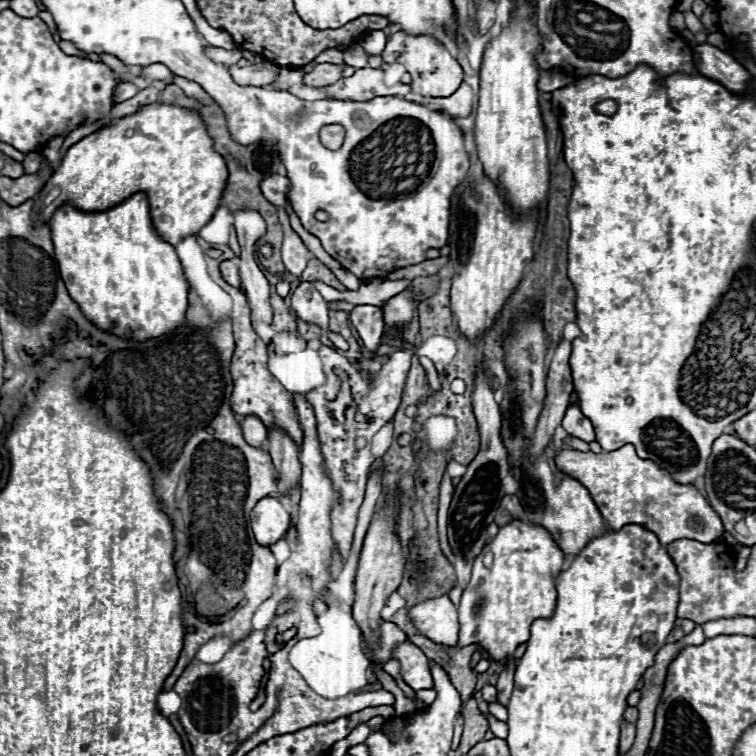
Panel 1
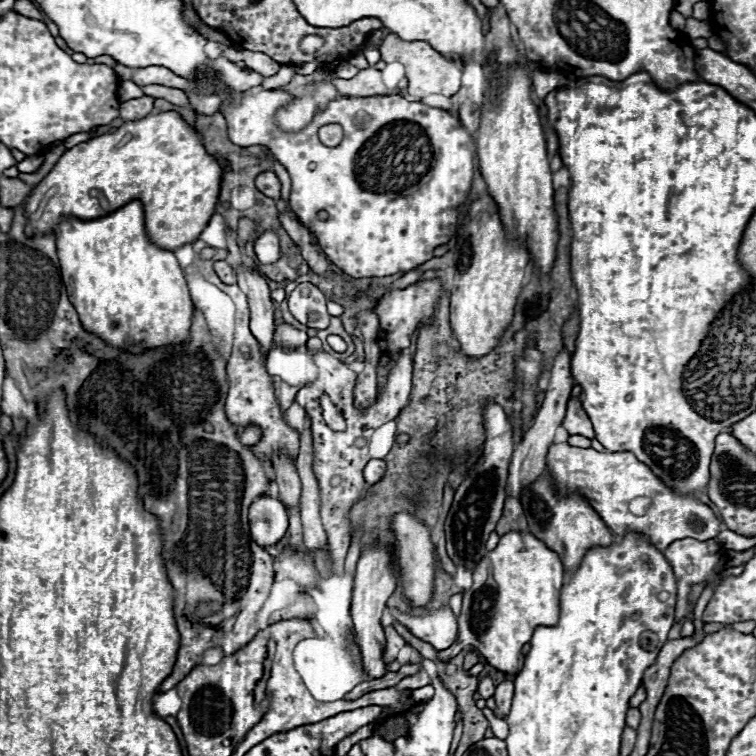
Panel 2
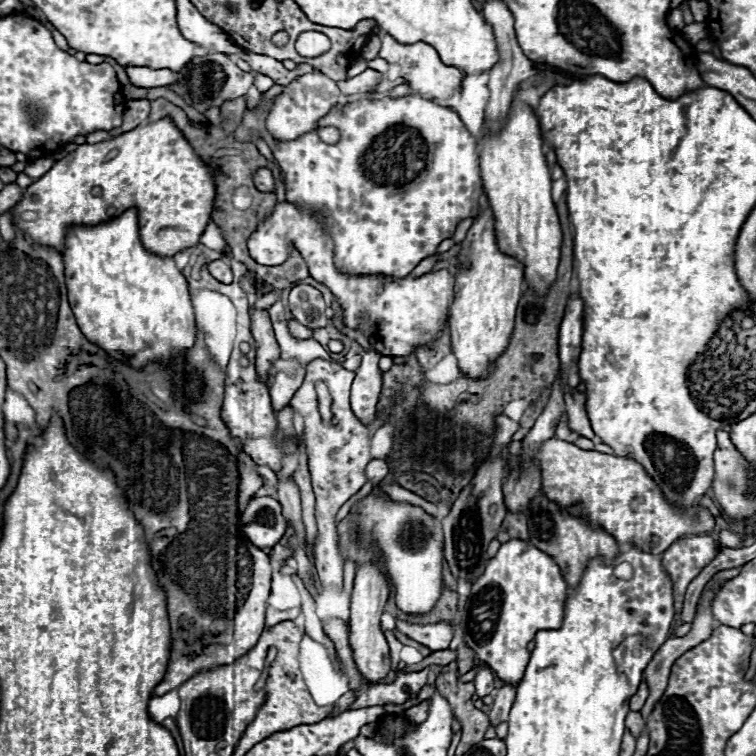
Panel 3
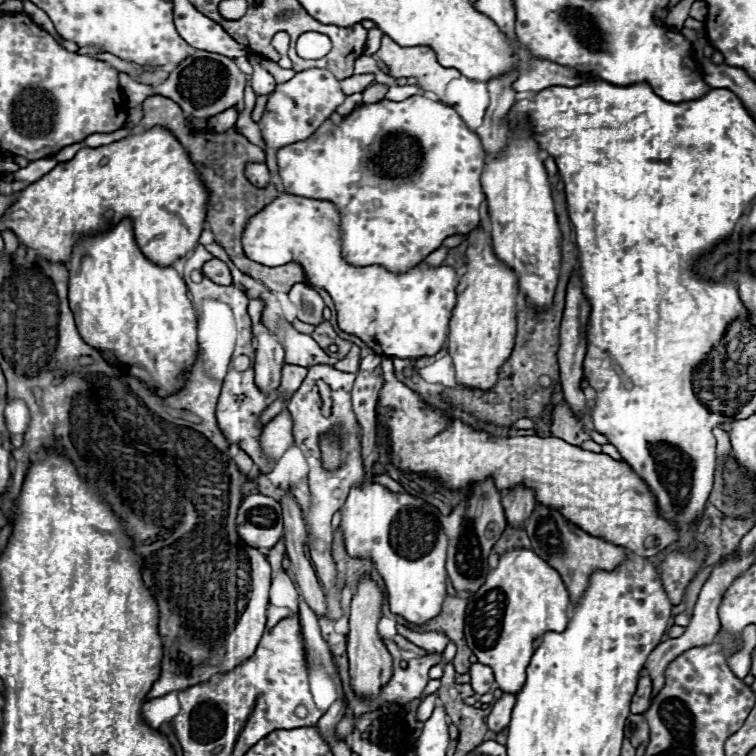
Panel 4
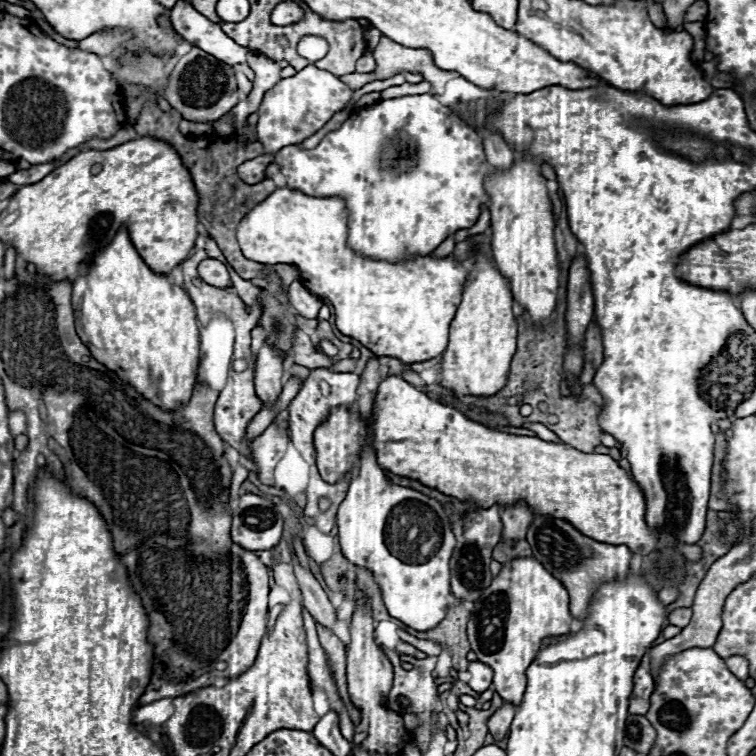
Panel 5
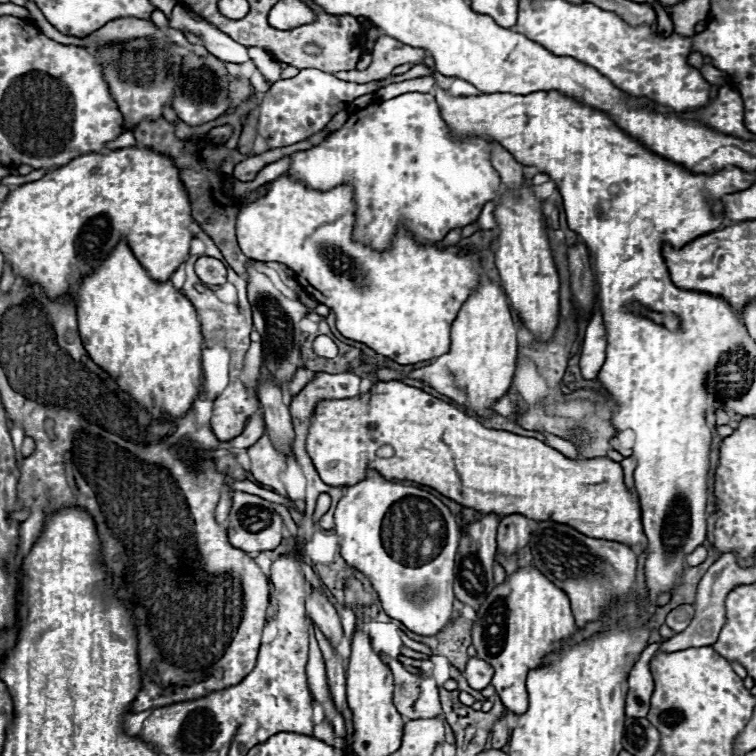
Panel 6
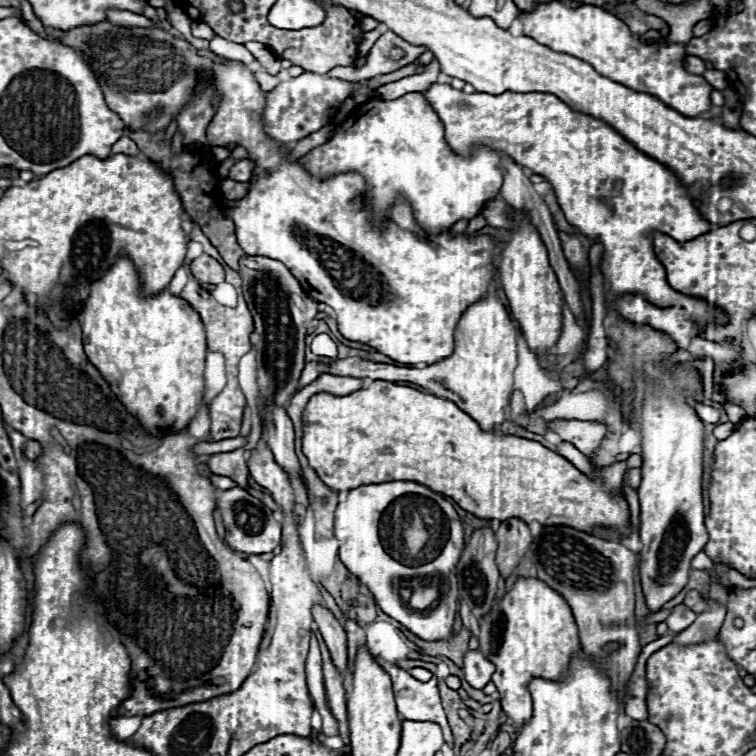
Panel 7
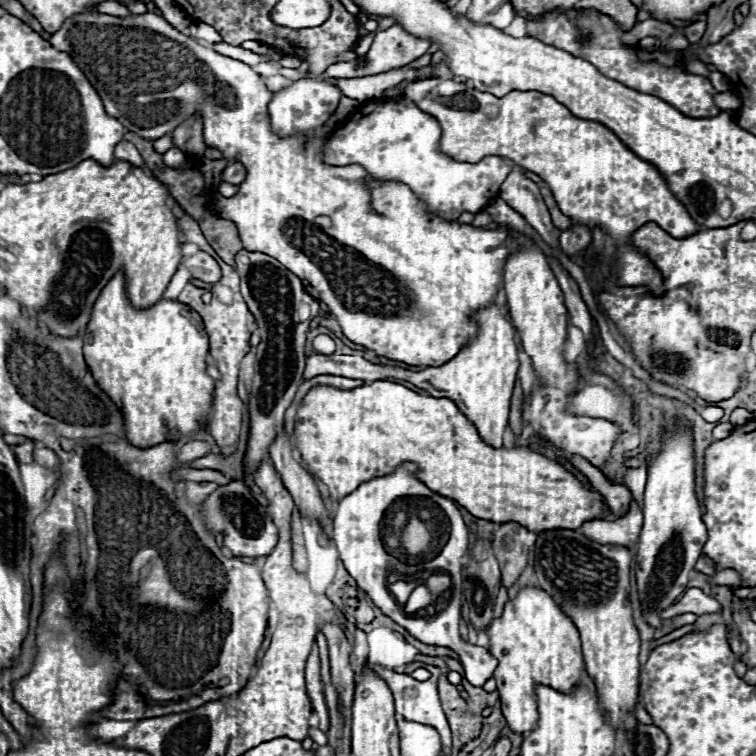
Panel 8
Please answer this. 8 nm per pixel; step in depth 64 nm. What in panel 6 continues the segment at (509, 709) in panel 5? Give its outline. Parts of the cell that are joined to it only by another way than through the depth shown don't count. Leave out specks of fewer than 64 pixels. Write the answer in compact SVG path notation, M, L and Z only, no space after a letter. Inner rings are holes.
M506 712L504 716L500 716L494 722L494 728L492 728L492 748L502 748L508 742L508 738L510 738L508 724L510 724L512 718L514 718L514 714L512 712Z

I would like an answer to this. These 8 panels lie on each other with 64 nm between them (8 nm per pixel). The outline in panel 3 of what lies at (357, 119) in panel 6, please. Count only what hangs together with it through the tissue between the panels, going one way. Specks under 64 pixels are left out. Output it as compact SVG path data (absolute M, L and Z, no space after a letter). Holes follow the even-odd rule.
M418 96L382 100L360 98L350 104L336 104L326 116L322 116L322 120L318 120L316 126L336 126L342 138L338 144L324 144L316 130L310 130L290 142L274 140L274 136L266 132L266 116L272 104L274 98L260 98L254 108L246 108L234 130L234 138L238 142L252 142L252 132L262 138L272 148L274 158L286 174L286 200L298 204L298 208L314 212L316 216L326 214L326 220L320 220L320 224L334 244L334 264L340 272L404 278L424 258L436 254L442 240L452 238L460 220L474 218L478 214L478 196L482 184L476 140L470 136L454 110L436 106ZM418 152L432 154L426 160L426 168L414 174Z

